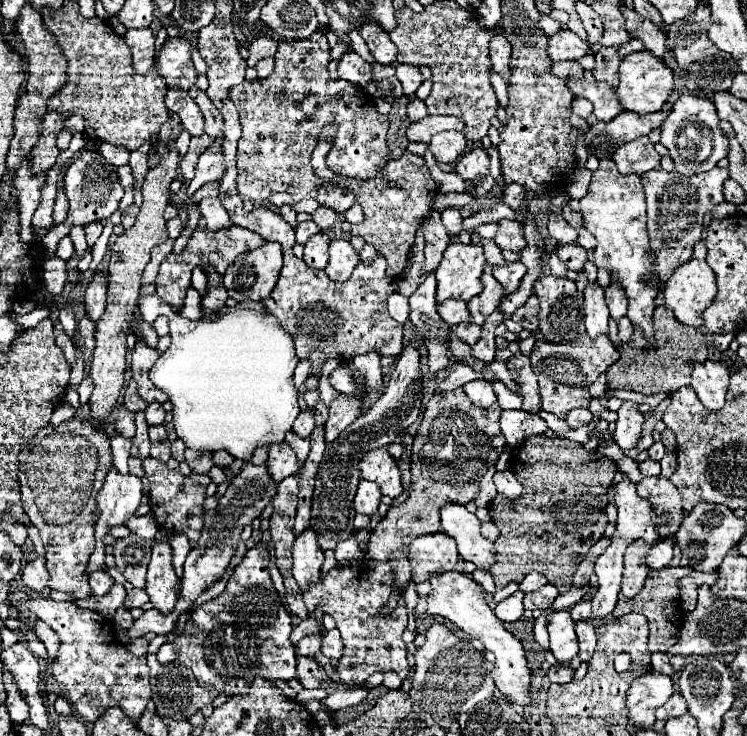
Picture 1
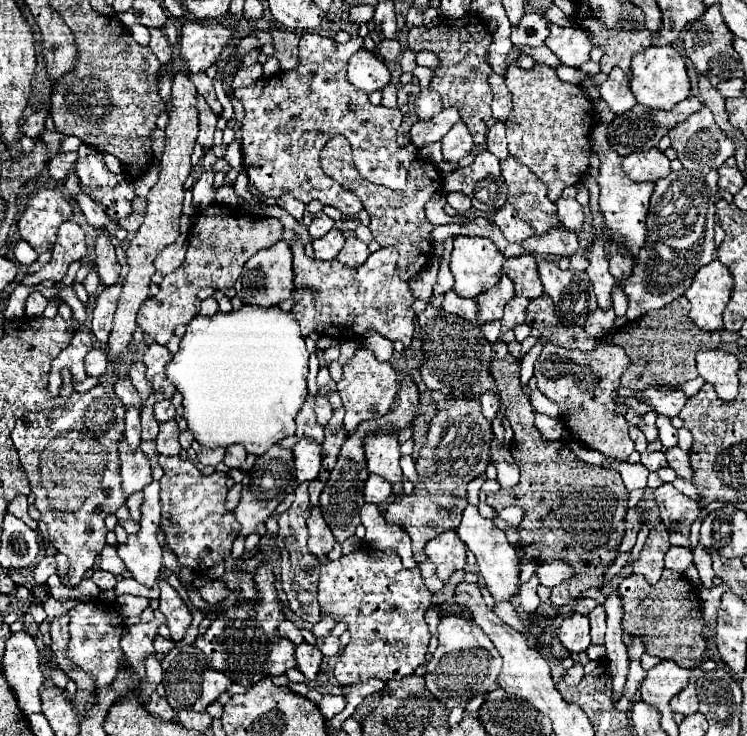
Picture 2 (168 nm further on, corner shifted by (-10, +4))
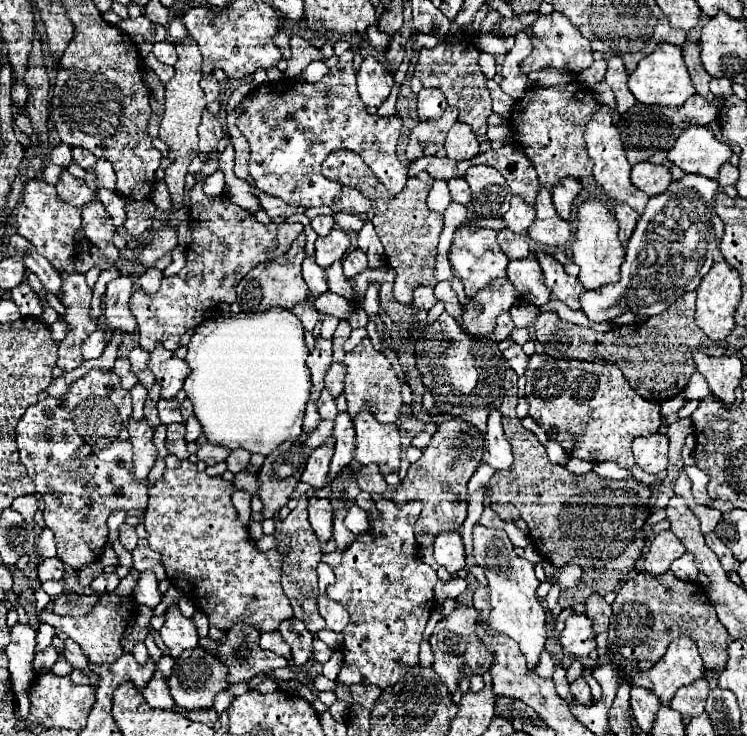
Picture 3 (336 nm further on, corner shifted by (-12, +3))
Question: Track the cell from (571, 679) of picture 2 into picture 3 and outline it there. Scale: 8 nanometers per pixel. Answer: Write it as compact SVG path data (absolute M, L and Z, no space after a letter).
M578 678L572 686L570 686L570 692L572 696L582 704L582 706L592 706L594 700L592 700L592 694L590 694L590 686L584 678Z

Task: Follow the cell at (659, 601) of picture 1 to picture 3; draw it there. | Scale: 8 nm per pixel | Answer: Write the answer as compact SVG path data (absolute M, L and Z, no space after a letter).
M670 570L662 576L640 572L624 582L612 604L608 634L608 652L620 654L630 662L658 662L674 638L688 634L698 644L708 670L726 666L728 632L718 620L714 606L708 602L706 590L700 584L678 580Z

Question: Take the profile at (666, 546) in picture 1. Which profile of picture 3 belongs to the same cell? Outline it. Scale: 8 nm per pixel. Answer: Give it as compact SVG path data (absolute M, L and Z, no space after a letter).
M686 552L682 558L672 562L670 570L674 572L676 578L680 578L684 582L696 582L696 578L698 578L698 568L696 568L694 556L690 552Z

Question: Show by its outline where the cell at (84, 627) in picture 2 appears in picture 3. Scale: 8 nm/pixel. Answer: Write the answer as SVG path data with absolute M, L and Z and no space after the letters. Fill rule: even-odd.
M112 592L112 594L108 594L108 602L106 600L98 602L92 608L92 612L86 616L59 616L53 611L44 609L39 614L39 619L66 634L70 640L78 642L90 662L112 664L112 662L116 662L116 658L120 658L124 653L121 640L132 614L134 614L134 598L132 596L118 596L116 592ZM112 596L116 596L116 598L112 598Z

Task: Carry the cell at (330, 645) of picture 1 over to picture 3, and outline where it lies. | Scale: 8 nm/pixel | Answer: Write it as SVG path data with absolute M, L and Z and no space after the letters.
M316 638L316 640L314 640L314 654L312 654L312 660L324 664L324 662L330 660L330 656L332 656L330 648L328 648L324 642L320 642L320 640Z

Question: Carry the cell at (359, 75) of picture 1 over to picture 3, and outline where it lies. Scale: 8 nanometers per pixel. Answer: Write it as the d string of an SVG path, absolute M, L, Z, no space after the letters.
M364 58L360 72L358 72L358 92L366 106L380 106L394 86L392 74L374 58Z

